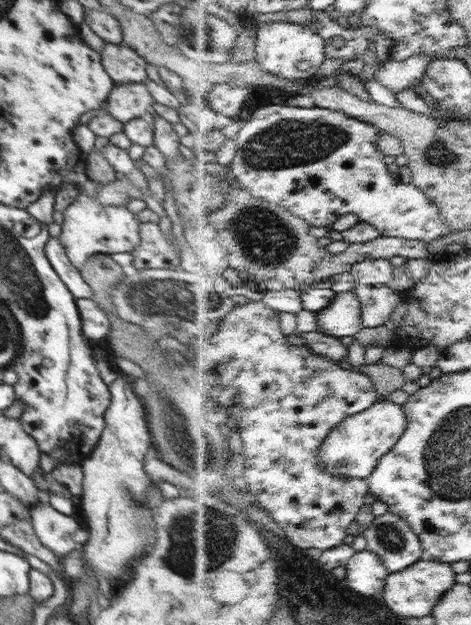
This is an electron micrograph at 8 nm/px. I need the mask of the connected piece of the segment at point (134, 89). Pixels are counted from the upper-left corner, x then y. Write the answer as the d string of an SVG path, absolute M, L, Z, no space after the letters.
M116 84L106 100L106 114L113 115L123 124L127 121L149 117L154 103L153 95L147 92L145 84Z

